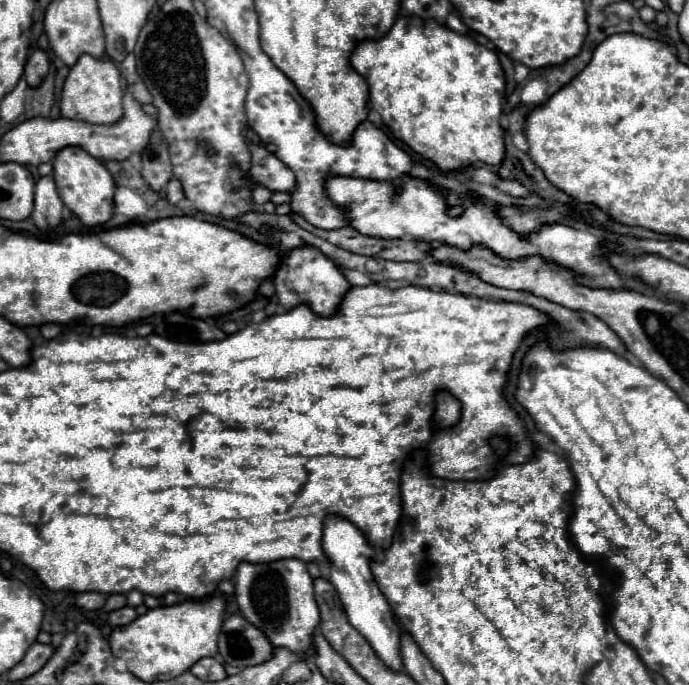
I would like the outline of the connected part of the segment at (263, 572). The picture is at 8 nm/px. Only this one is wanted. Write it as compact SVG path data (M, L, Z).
M299 559L273 563L241 563L235 573L235 601L241 615L261 629L273 647L285 647L299 657L315 655L315 631L319 627L319 607L313 595L313 579Z

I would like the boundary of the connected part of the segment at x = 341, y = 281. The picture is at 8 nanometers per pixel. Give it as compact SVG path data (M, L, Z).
M297 247L287 251L281 269L275 271L273 285L275 285L277 299L285 309L295 309L299 303L303 303L311 311L323 317L335 315L343 295L351 289L341 269L335 267L335 263L331 263L331 259L327 259L321 251L315 251L315 247Z

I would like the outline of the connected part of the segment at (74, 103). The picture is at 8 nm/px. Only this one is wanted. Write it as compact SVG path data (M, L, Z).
M81 55L79 61L71 67L63 93L61 93L61 117L85 121L91 125L113 125L123 117L121 109L121 75L113 61L109 59L93 59L91 55Z

